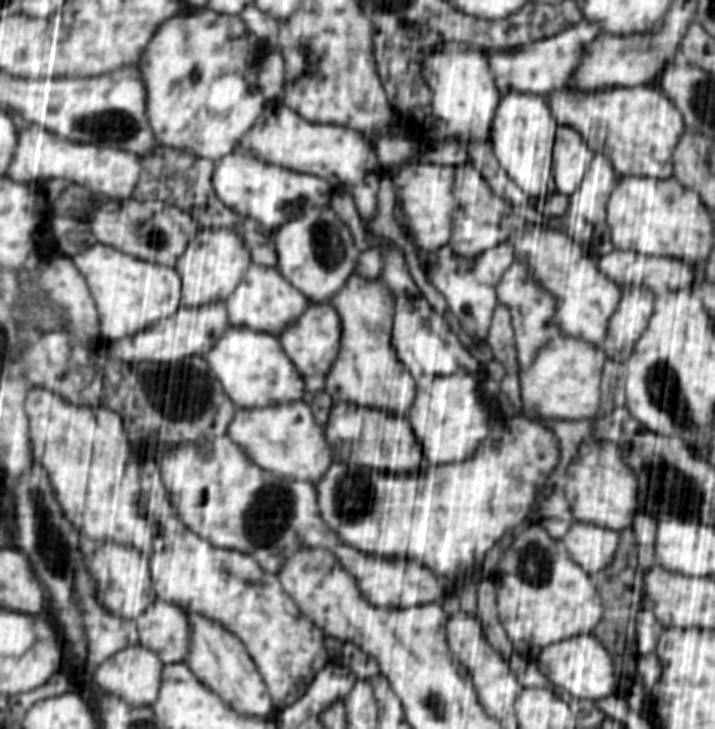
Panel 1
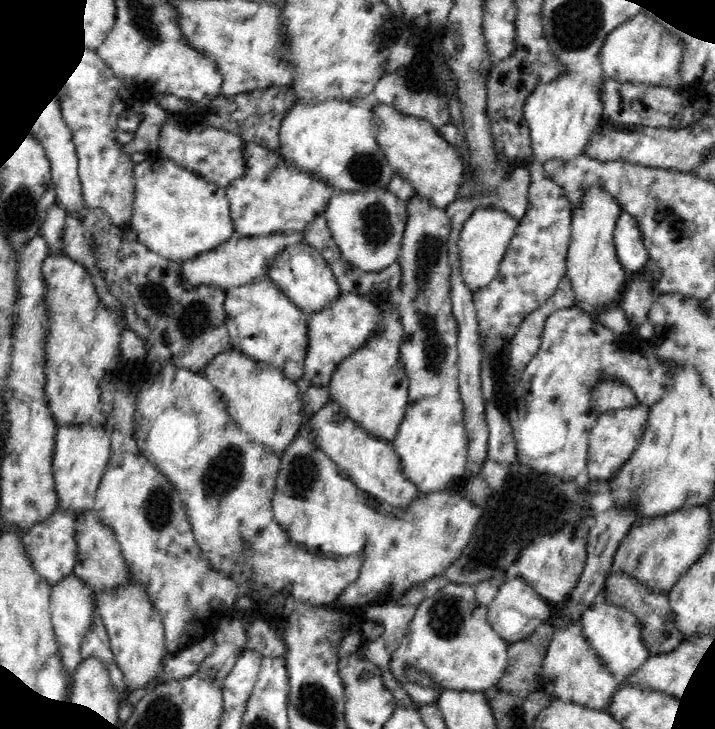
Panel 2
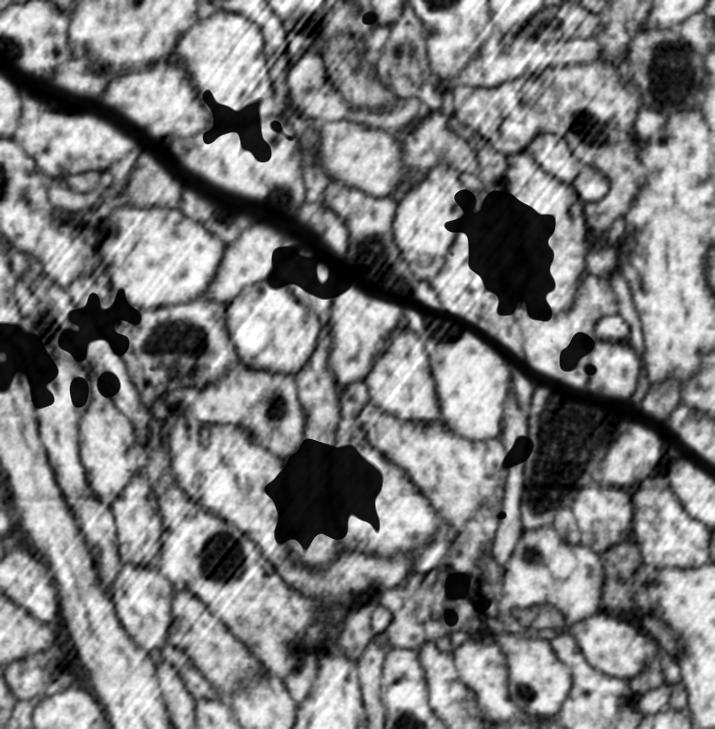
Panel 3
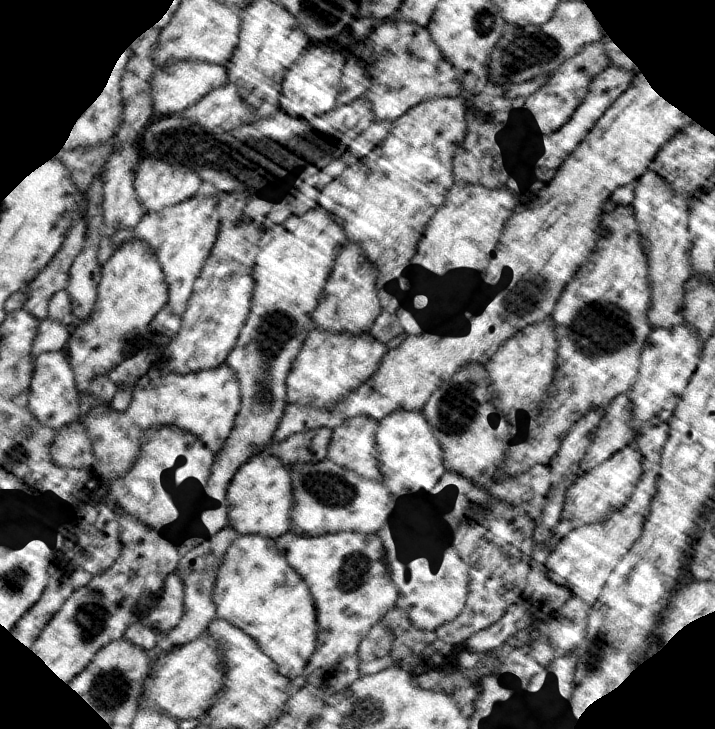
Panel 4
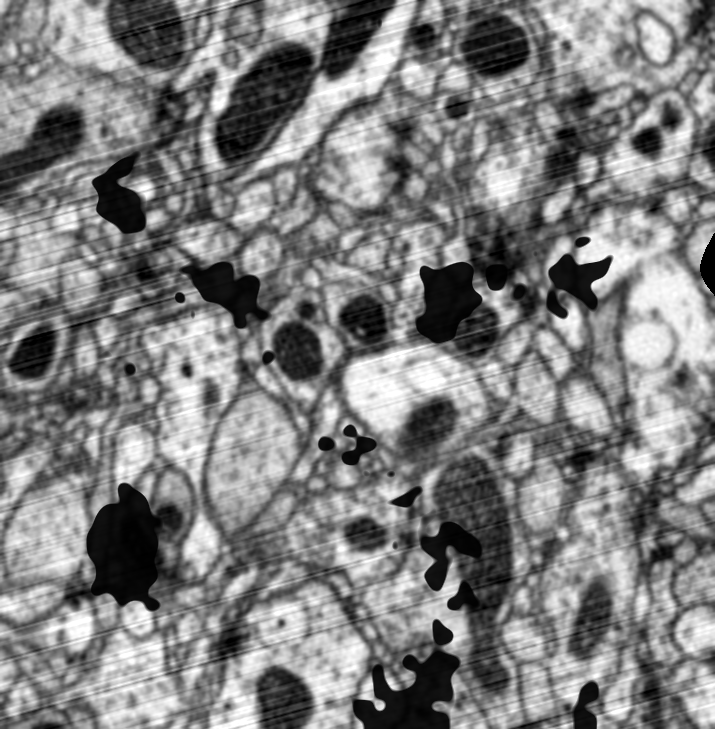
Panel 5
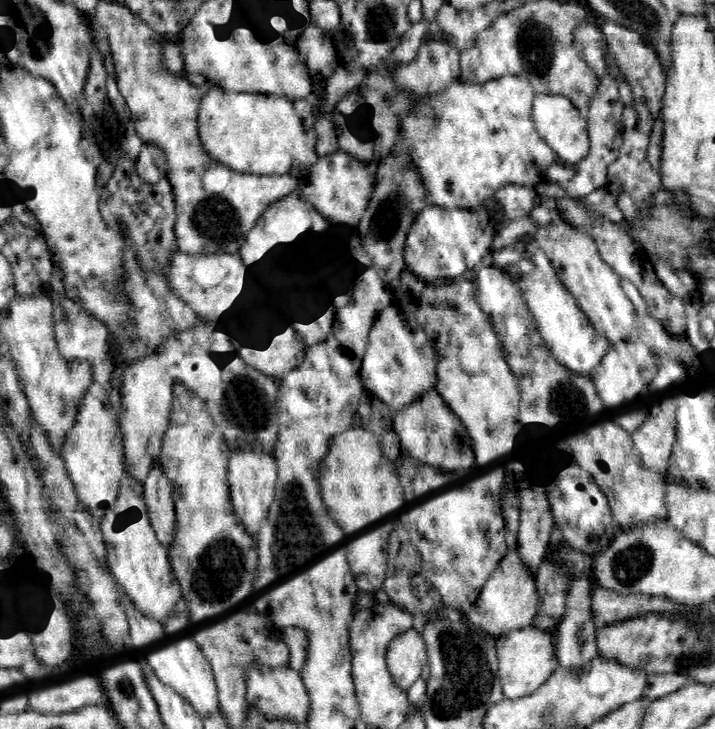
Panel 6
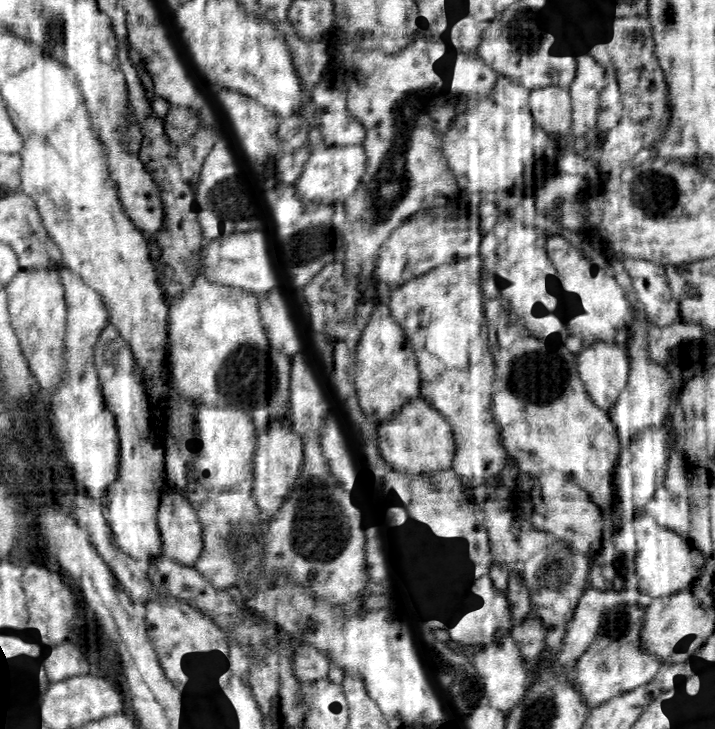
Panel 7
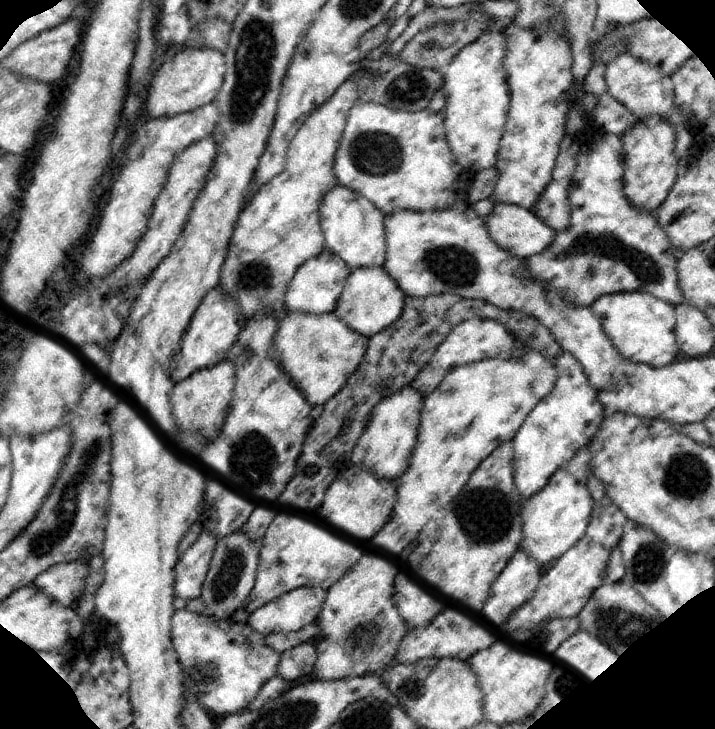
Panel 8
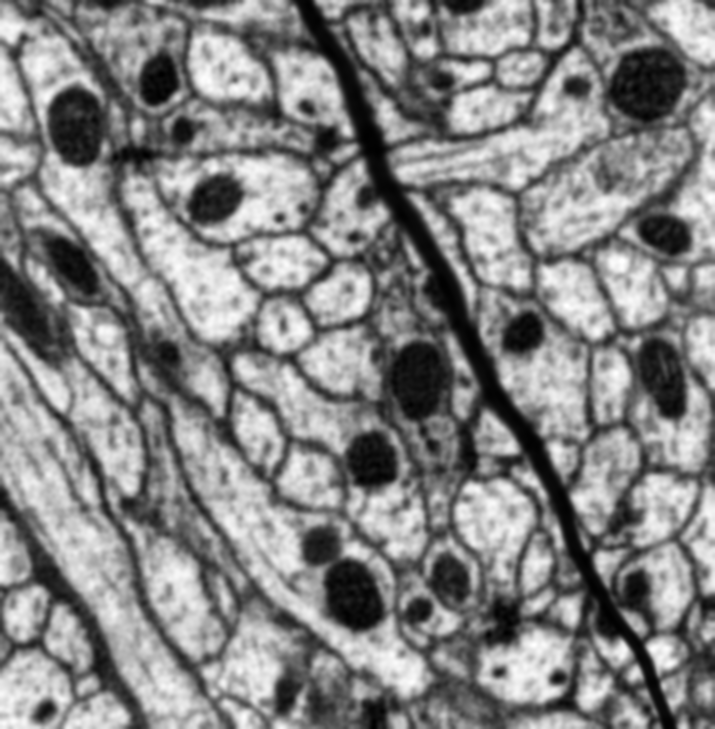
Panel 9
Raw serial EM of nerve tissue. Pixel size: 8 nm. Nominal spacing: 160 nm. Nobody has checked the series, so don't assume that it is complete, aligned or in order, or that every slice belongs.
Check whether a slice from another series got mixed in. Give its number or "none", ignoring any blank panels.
5

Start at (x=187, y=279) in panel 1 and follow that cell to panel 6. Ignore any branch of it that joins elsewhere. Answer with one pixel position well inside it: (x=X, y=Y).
(x=216, y=209)

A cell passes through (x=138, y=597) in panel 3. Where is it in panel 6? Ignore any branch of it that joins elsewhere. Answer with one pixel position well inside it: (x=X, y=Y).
(x=140, y=564)

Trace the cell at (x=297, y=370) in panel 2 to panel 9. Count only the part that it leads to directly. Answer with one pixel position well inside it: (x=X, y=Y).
(x=283, y=327)

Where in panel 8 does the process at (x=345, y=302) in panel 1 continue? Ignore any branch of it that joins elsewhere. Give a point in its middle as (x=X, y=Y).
(x=357, y=506)

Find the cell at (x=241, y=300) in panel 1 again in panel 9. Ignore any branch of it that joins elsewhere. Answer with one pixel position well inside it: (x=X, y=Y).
(x=344, y=296)

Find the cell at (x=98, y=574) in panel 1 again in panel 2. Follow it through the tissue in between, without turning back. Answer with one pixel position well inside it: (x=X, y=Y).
(x=84, y=452)

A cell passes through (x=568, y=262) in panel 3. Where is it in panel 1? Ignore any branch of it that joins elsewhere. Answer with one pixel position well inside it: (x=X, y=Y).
(x=524, y=132)

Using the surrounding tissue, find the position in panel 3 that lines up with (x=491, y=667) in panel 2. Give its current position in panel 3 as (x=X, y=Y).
(x=597, y=587)

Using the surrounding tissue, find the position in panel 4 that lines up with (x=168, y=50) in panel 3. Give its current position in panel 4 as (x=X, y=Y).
(x=244, y=725)

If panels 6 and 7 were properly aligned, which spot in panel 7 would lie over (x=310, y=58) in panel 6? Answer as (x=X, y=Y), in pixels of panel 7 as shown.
(x=292, y=62)

